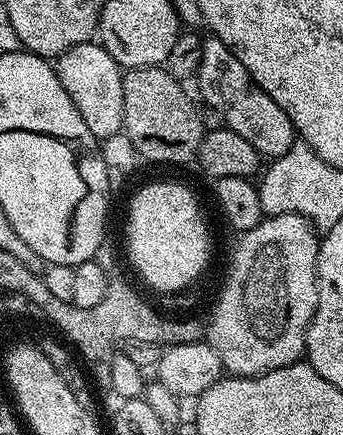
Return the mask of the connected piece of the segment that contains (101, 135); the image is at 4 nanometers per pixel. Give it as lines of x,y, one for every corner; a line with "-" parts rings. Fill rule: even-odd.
91,42
72,46
64,55
57,57
56,71
60,78
60,86
68,90
68,98
72,98
72,106
80,110
80,118
84,118
84,126
92,130
94,137
106,142
109,136
123,131
124,122
124,86
122,85
123,67
104,50
101,43

